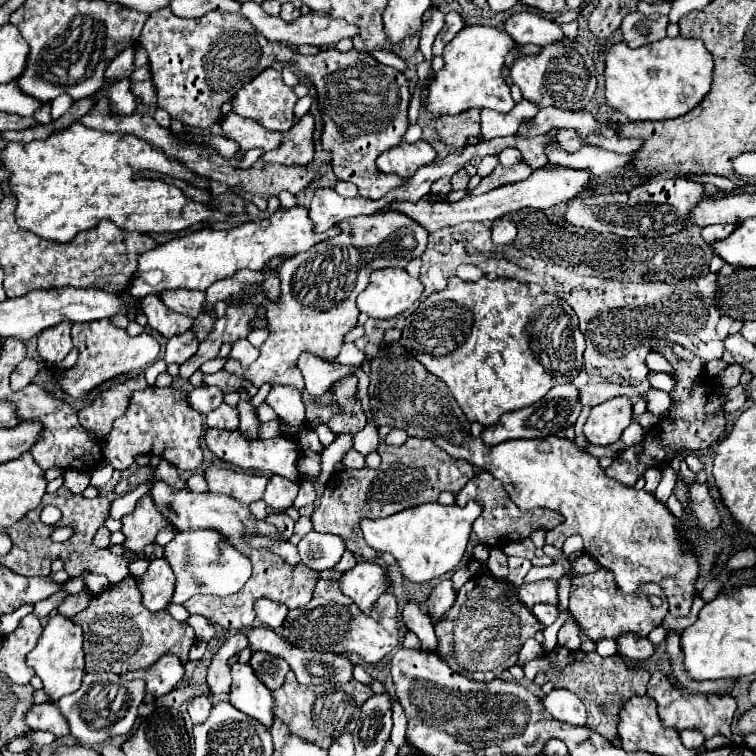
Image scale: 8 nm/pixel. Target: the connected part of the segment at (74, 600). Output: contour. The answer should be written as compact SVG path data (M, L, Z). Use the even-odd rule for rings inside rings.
M81 591L81 593L77 593L77 595L67 595L67 597L61 601L61 605L57 607L57 611L63 613L65 617L75 617L77 613L81 613L83 609L89 607L91 599L93 599L93 595L89 595L89 593L85 593L85 591Z

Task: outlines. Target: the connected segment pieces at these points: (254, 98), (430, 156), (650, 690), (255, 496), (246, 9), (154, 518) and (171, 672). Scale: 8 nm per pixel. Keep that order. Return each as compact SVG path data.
M269 69L269 71L263 71L261 75L257 75L257 79L253 79L253 83L247 83L245 87L241 87L241 91L233 99L233 113L257 121L267 131L285 133L293 127L295 103L297 103L297 95L293 93L293 87L287 87L283 83L283 77L279 71Z
M401 141L401 145L395 145L377 157L377 169L383 173L397 173L403 179L409 179L419 167L433 163L435 157L437 153L427 141L417 141L413 145Z
M655 671L651 675L651 681L647 685L647 695L657 701L657 711L661 717L661 723L665 727L673 727L677 731L683 729L699 729L705 739L711 739L713 735L723 735L727 743L733 743L733 715L735 715L735 699L729 693L723 695L701 695L701 693L683 693L677 689L663 671Z
M207 467L205 479L211 493L225 493L239 499L245 505L251 505L263 499L269 477L255 473L241 473L225 467Z
M243 3L243 7L241 7L241 11L239 11L241 15L245 15L251 23L253 23L253 27L257 27L257 31L261 31L261 35L265 35L269 41L279 41L279 43L283 43L283 45L331 45L331 43L339 43L341 39L345 39L345 37L355 37L355 35L359 35L359 27L355 27L355 25L349 25L345 19L335 19L335 17L331 17L331 15L327 15L327 13L321 13L321 11L311 11L311 13L305 13L305 15L301 15L297 21L291 21L291 23L287 23L287 21L283 21L281 17L271 17L271 15L267 15L263 9L261 9L261 5L259 3Z
M151 497L139 499L135 511L123 517L121 531L127 535L125 547L131 551L143 551L147 545L151 545L155 541L157 533L165 525L167 525L167 519L155 507L153 499Z
M163 655L153 663L153 667L147 667L145 671L127 671L123 673L125 679L145 679L147 693L161 697L173 691L185 677L185 667L177 659L177 655Z

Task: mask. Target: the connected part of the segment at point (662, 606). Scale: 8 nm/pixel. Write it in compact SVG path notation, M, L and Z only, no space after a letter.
M601 567L591 575L579 575L571 581L569 611L577 619L583 633L591 641L599 641L605 637L617 639L623 633L635 633L647 637L655 627L661 625L663 617L669 613L669 607L663 589L657 587L657 583L645 583L633 595L623 595L615 585L613 573Z

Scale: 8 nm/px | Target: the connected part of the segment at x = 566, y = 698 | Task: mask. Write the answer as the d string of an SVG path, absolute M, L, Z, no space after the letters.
M553 689L549 695L545 695L543 699L545 709L557 719L557 721L565 721L569 725L579 725L583 727L587 721L587 709L583 705L583 701L565 689Z

